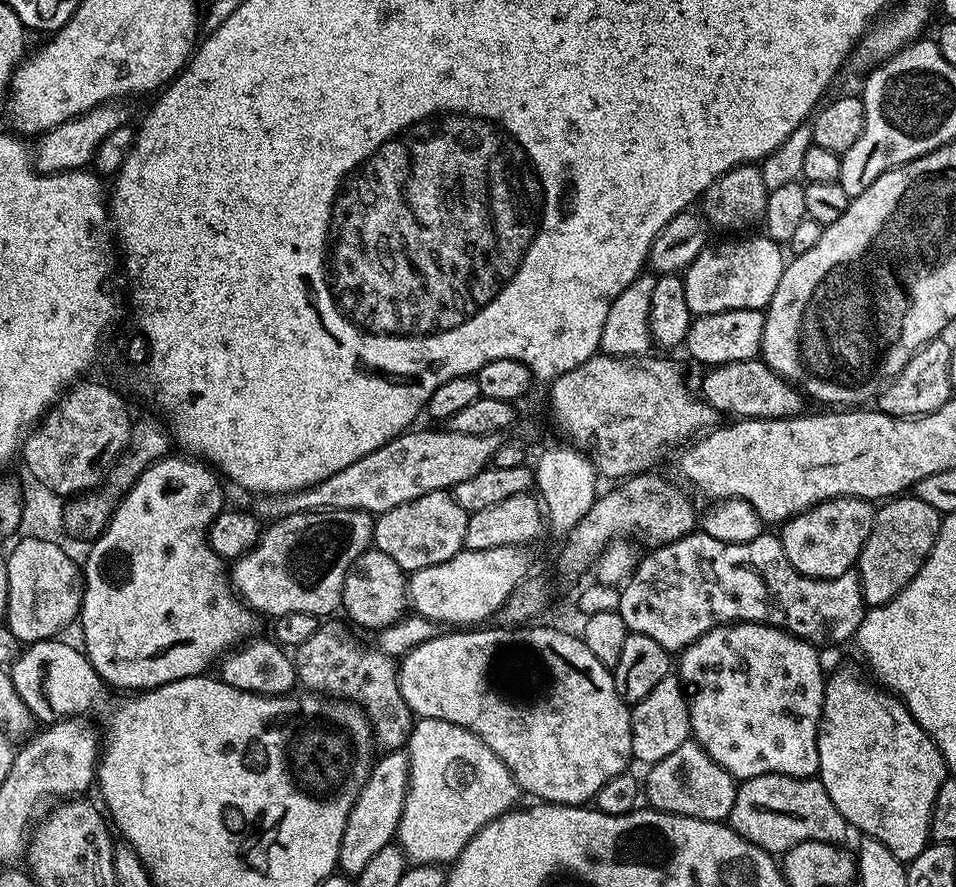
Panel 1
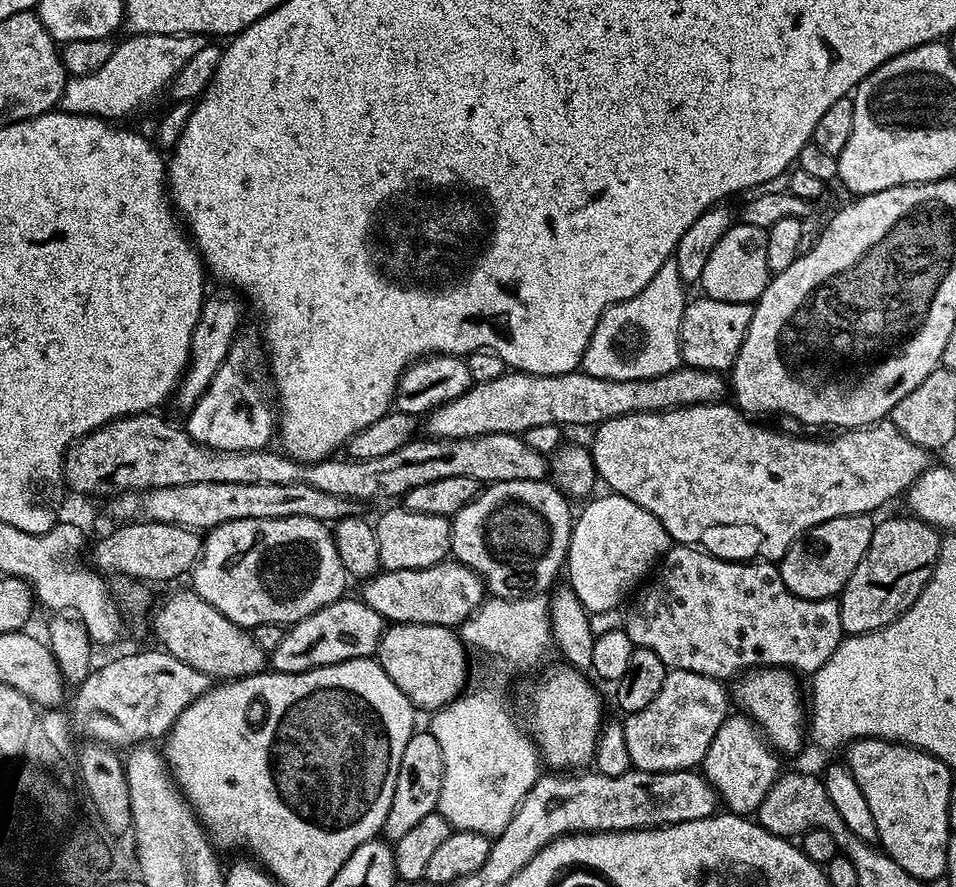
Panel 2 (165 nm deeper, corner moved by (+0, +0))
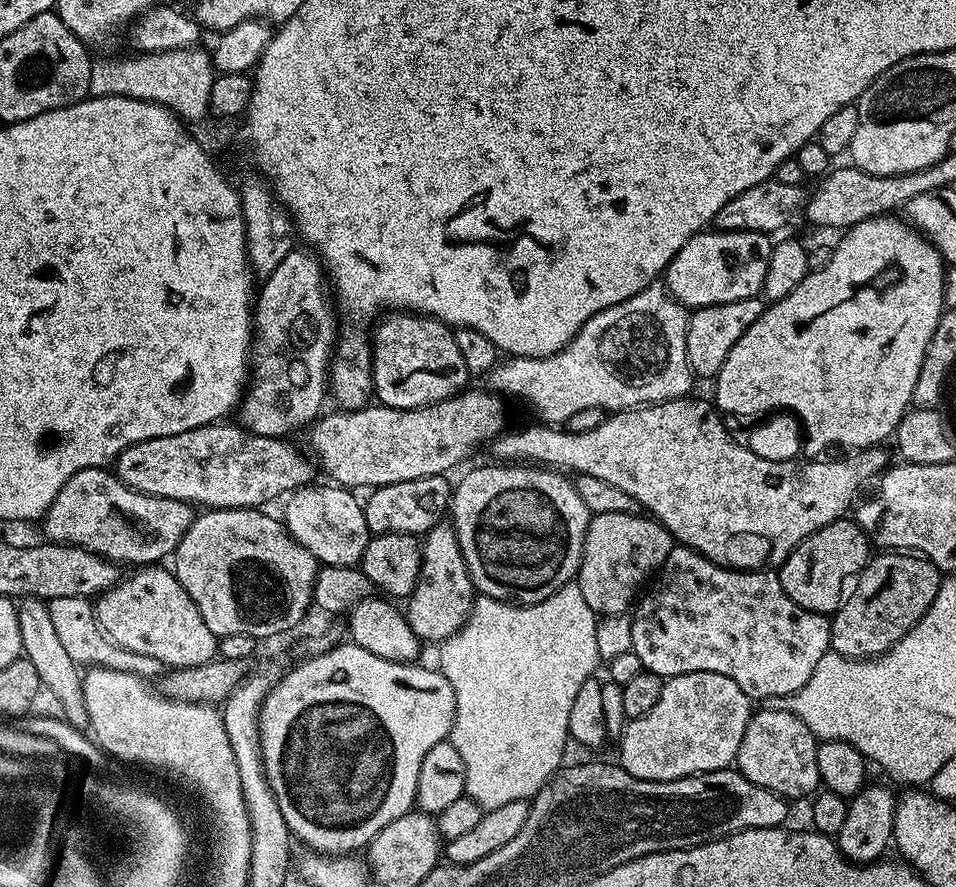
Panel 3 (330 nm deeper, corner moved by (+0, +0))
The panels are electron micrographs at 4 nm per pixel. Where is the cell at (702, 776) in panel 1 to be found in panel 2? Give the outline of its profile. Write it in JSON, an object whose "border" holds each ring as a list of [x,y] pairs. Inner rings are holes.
{"border":[[[729,714],[718,726],[718,734],[714,734],[714,742],[710,742],[710,750],[706,750],[702,775],[727,811],[748,816],[759,808],[762,798],[774,786],[774,782],[782,774],[781,757],[766,743],[752,719],[743,714]]]}

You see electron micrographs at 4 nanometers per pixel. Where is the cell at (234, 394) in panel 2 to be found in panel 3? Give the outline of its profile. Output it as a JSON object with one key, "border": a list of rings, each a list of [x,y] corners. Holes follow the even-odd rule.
{"border":[[[294,250],[274,266],[269,276],[263,277],[254,304],[254,339],[250,349],[251,380],[238,405],[239,423],[259,436],[287,437],[295,428],[305,428],[321,415],[324,404],[324,383],[330,380],[332,343],[336,340],[334,304],[328,301],[330,288],[326,283],[324,265],[312,250]]]}

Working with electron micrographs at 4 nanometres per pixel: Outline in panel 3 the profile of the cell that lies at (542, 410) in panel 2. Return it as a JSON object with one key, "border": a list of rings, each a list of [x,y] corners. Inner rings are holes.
{"border":[[[465,390],[446,398],[437,404],[428,404],[424,408],[386,408],[383,406],[365,406],[351,410],[335,410],[327,416],[321,415],[311,425],[311,455],[321,473],[325,472],[329,481],[349,490],[371,490],[394,482],[410,482],[414,478],[430,478],[451,473],[455,464],[460,464],[476,444],[487,445],[505,431],[504,404],[499,395],[491,390],[472,392]]]}

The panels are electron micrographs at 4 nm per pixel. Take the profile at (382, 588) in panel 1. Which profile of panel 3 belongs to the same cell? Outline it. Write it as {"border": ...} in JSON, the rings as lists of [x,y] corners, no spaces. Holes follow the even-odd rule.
{"border":[[[313,482],[303,488],[297,488],[295,492],[287,497],[288,505],[284,508],[282,523],[288,529],[288,533],[293,536],[321,565],[329,568],[351,568],[359,565],[362,554],[366,550],[370,539],[370,533],[366,526],[366,514],[364,505],[358,499],[357,493],[343,486],[337,486],[332,482]]]}

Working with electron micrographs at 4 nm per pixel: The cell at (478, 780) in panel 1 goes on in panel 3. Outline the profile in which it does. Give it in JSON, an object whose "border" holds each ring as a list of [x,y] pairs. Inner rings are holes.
{"border":[[[576,582],[564,584],[554,594],[550,594],[537,604],[509,604],[489,596],[477,595],[468,620],[450,639],[439,645],[440,664],[438,663],[438,670],[444,675],[446,682],[450,682],[450,686],[454,690],[454,706],[456,707],[450,739],[452,745],[458,750],[458,754],[462,754],[462,766],[466,770],[464,791],[470,799],[478,802],[480,809],[487,810],[506,806],[506,802],[531,801],[532,797],[537,796],[548,785],[548,781],[561,771],[562,765],[565,763],[565,761],[563,762],[564,751],[567,750],[568,744],[570,745],[568,732],[570,706],[574,704],[574,698],[577,697],[582,684],[587,679],[595,677],[598,672],[596,667],[601,667],[602,664],[598,652],[597,621],[598,613],[590,610],[590,606],[586,606],[586,598],[582,598],[582,590],[579,583]]]}

